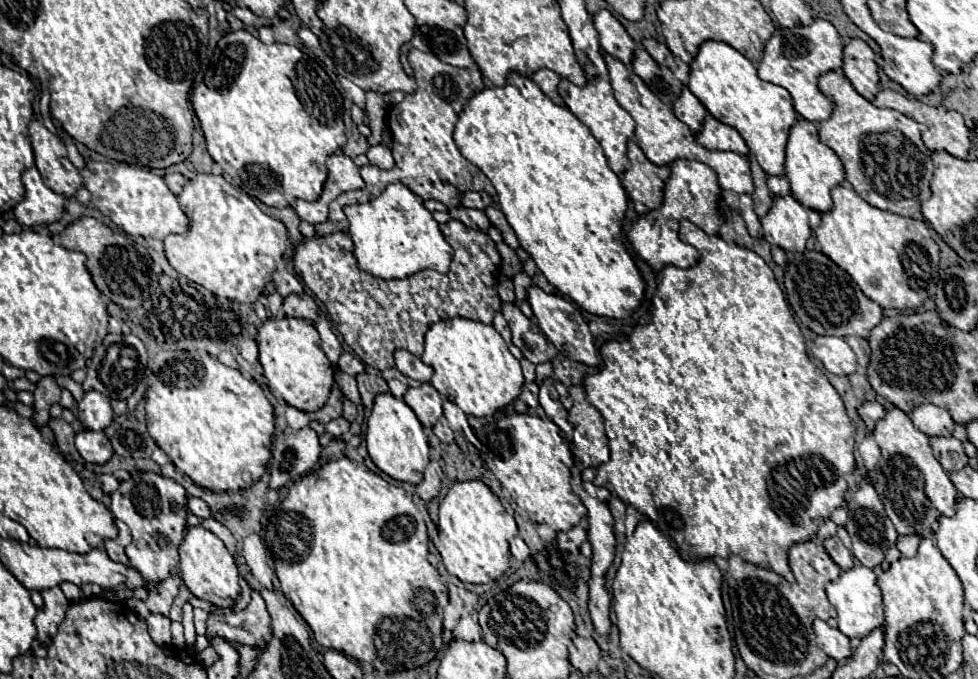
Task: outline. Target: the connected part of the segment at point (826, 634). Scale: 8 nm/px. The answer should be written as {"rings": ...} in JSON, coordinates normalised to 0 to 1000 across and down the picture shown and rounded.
{"rings":[[[834,912],[832,915],[832,932],[834,932],[834,944],[836,944],[836,953],[851,971],[855,973],[863,973],[867,968],[871,968],[871,950],[869,950],[869,941],[859,932],[857,926],[851,926],[845,920],[845,915],[838,915]]]}

